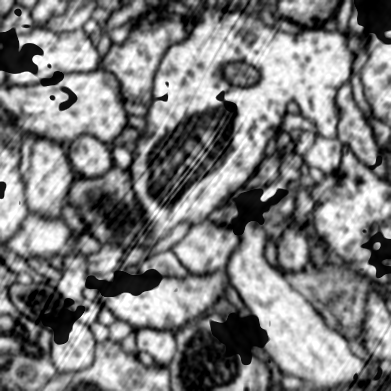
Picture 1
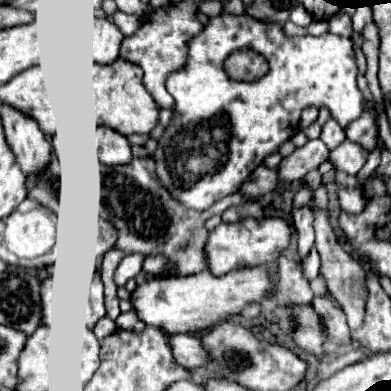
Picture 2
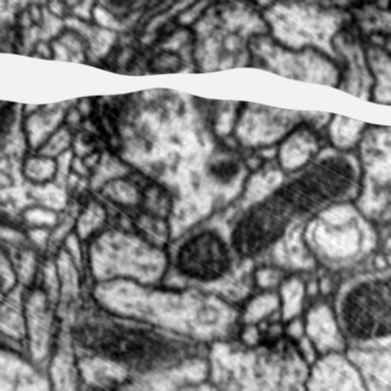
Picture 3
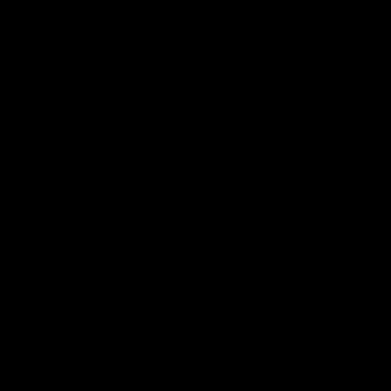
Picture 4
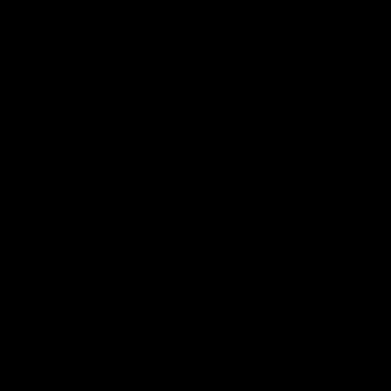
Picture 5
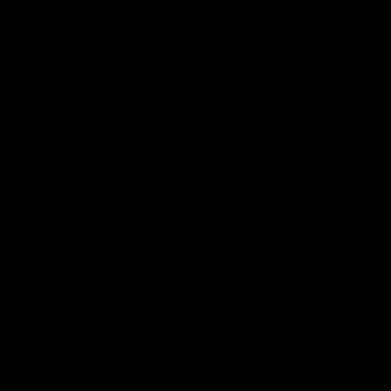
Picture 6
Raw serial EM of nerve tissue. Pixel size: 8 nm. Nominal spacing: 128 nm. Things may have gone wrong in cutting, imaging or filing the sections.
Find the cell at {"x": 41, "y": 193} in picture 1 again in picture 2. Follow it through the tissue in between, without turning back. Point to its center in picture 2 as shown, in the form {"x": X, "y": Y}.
{"x": 33, "y": 150}

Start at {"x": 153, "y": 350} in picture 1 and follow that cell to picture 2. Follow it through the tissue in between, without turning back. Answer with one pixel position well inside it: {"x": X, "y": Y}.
{"x": 188, "y": 347}

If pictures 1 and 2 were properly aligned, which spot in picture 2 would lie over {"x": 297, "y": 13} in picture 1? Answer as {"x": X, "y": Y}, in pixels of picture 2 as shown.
{"x": 308, "y": 9}

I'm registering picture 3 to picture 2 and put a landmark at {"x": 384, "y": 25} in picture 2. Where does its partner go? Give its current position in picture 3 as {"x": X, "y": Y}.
{"x": 12, "y": 1}

